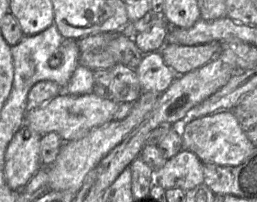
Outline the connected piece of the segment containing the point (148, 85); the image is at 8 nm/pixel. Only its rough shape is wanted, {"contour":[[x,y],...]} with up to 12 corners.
{"contour":[[160,52],[135,69],[142,92],[162,94],[177,76]]}

